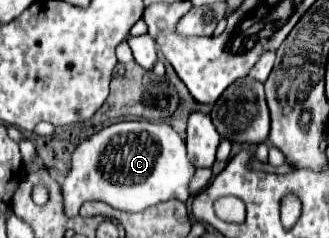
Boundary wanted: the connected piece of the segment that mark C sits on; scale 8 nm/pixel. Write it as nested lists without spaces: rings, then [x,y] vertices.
[[[118,122],[78,144],[70,172],[60,182],[64,214],[74,218],[86,200],[100,200],[116,210],[142,212],[166,200],[186,202],[194,166],[186,158],[186,142],[166,122]]]

